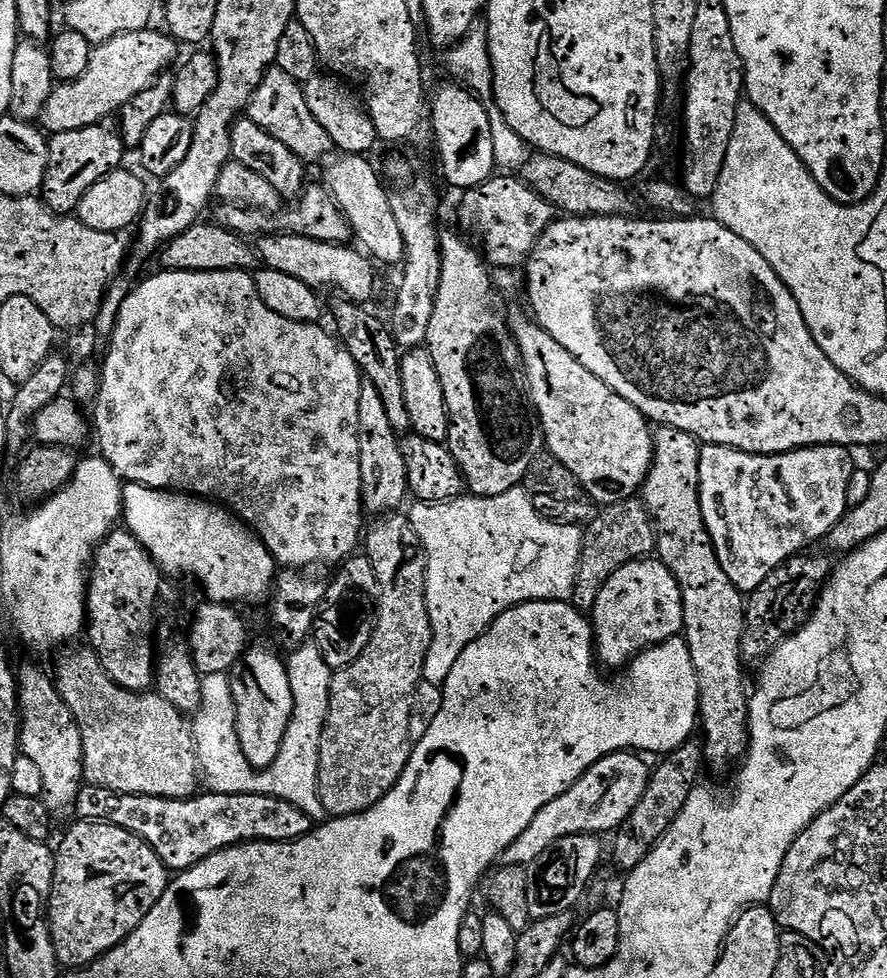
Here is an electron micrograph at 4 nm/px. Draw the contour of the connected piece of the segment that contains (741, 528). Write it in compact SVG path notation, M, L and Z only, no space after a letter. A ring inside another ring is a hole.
M704 444L700 449L700 461L698 462L698 474L700 475L700 501L702 502L702 518L706 522L706 530L712 539L714 550L718 554L718 562L722 562L722 570L726 570L726 578L734 582L734 586L742 594L750 594L775 570L791 558L791 556L801 555L805 551L807 544L812 544L815 540L823 541L827 537L828 531L844 517L848 511L848 499L846 489L850 487L850 478L854 471L852 456L847 447L843 444L815 444L812 448L795 448L793 452L779 452L777 456L759 456L753 452L743 452L730 446L721 444Z

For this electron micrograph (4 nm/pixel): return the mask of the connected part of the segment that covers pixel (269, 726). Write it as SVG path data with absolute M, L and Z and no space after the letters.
M249 647L240 658L239 664L230 673L236 706L236 729L242 754L254 770L271 769L280 756L286 730L294 710L294 694L290 690L290 678L285 657L272 648Z

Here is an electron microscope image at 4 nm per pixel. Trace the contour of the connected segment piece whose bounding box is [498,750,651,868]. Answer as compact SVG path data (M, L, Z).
M632 751L615 752L600 759L584 772L582 778L578 780L565 794L554 798L553 802L548 802L534 816L530 826L506 850L502 850L498 861L499 867L522 866L527 868L532 864L554 842L562 838L572 836L595 835L600 836L602 832L613 833L620 828L622 822L630 816L631 811L638 806L642 795L649 786L651 767L647 765L641 755Z

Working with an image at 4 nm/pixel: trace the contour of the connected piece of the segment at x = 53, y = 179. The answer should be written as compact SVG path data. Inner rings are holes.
M112 118L82 130L55 133L48 141L48 165L42 189L44 203L52 212L75 213L78 202L82 202L82 194L86 194L94 182L121 167L125 163L124 155L126 149L120 136L120 125Z

